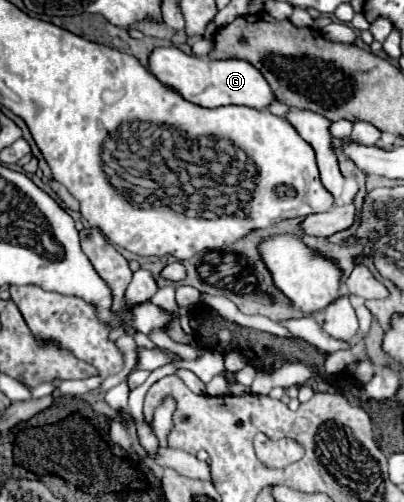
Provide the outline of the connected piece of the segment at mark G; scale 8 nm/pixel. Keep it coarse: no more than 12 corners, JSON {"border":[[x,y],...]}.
{"border":[[154,49],[150,71],[200,107],[276,101],[244,59]]}

